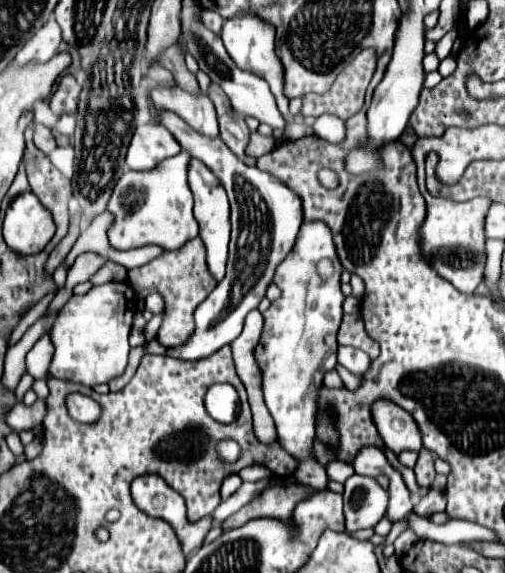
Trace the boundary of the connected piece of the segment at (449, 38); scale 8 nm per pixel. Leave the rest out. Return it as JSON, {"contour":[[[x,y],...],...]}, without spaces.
{"contour":[[[454,28],[442,37],[442,41],[438,41],[438,45],[436,45],[436,55],[438,55],[440,59],[444,59],[444,57],[448,57],[448,55],[450,55],[452,43],[454,43],[454,39],[457,39],[457,36],[458,30]]]}

